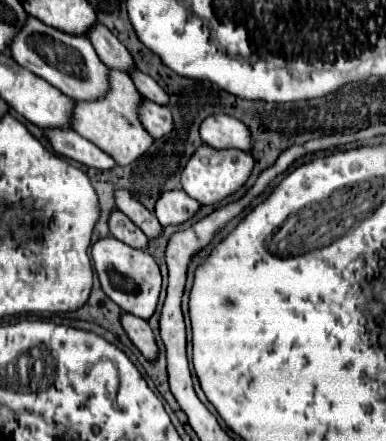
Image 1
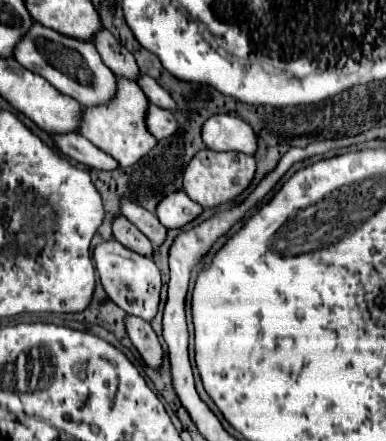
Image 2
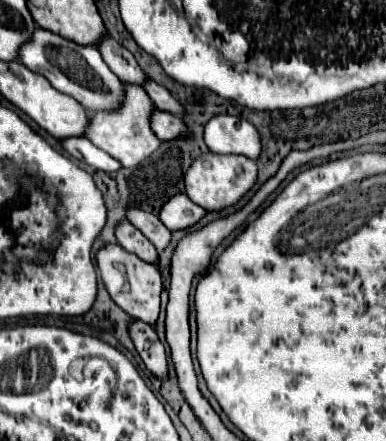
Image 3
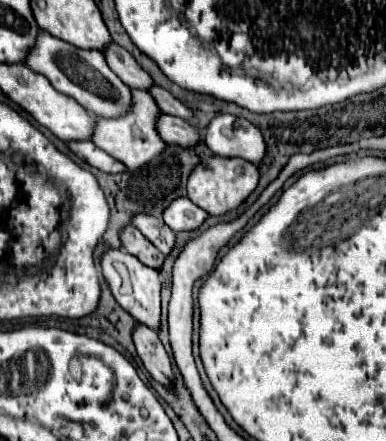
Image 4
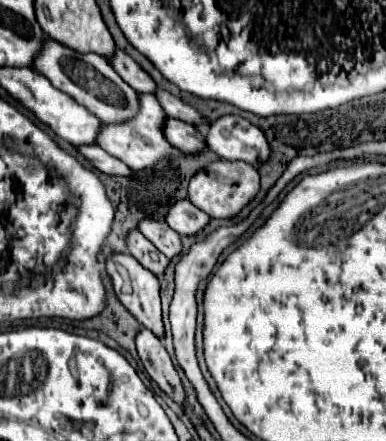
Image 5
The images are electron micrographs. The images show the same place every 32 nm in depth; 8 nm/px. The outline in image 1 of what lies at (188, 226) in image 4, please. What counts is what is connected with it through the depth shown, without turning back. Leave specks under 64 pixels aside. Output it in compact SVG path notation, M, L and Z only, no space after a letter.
M170 190L158 196L154 214L162 226L176 226L192 218L200 208L200 202L190 198L184 190Z

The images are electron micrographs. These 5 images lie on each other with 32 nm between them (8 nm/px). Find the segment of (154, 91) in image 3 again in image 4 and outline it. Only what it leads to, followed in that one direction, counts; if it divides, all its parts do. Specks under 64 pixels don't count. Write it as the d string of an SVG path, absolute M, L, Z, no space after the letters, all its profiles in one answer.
M152 84L152 86L148 88L148 92L150 92L150 96L156 100L158 108L160 108L164 114L180 116L180 118L184 118L184 120L190 120L190 118L192 118L192 112L188 112L188 108L186 108L180 100L176 100L168 90L160 88L158 84Z

